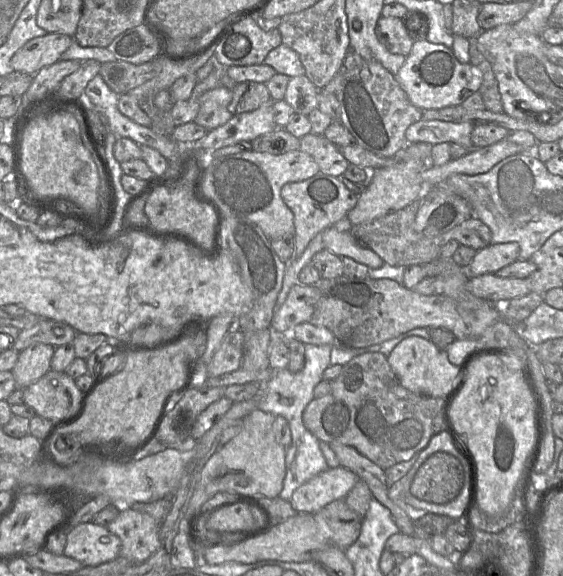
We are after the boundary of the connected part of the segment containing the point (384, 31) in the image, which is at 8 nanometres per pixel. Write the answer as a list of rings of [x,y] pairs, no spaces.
[[[381,16],[377,21],[376,34],[391,53],[409,55],[414,40],[408,35],[401,18]]]

